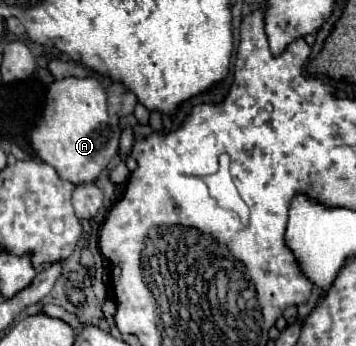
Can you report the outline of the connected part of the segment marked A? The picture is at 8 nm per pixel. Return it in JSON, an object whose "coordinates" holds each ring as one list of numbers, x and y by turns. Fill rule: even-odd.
{"coordinates":[[63,78,55,80,47,90,47,106,39,124,31,130,31,144,37,156,51,164,59,176,69,178,73,184,91,184,119,150,119,136,119,118,107,114,107,96,101,84,95,78]]}

